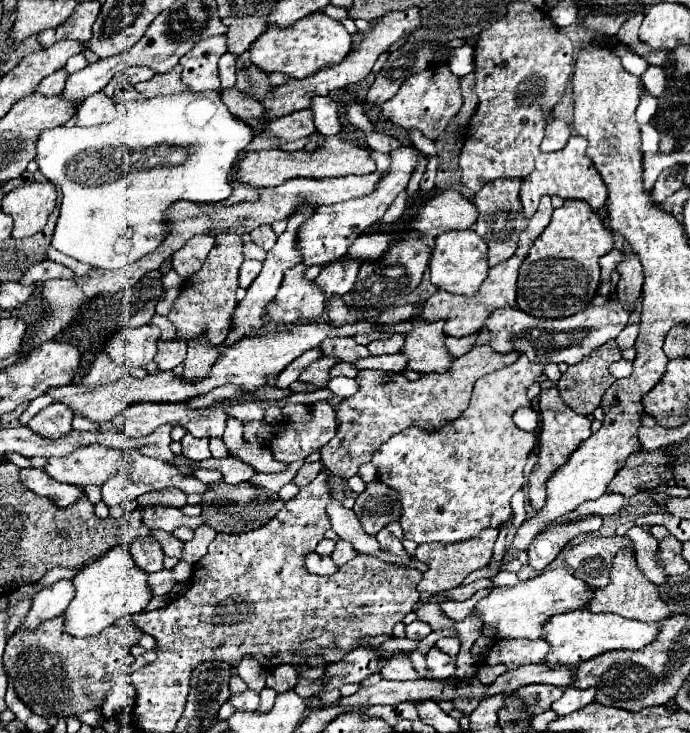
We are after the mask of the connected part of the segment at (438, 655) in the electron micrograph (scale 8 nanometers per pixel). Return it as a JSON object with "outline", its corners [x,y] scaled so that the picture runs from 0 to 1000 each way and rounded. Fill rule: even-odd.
{"outline":[[[626,884],[617,892],[617,909],[620,909],[620,920],[629,922],[629,925],[635,925],[635,928],[658,922],[658,917],[661,917],[658,900],[649,892],[643,892],[643,889],[632,887],[632,884]]]}

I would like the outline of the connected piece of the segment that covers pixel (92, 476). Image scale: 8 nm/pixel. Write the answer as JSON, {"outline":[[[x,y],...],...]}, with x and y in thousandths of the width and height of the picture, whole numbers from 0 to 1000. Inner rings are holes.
{"outline":[[[142,606],[119,608],[90,625],[70,625],[64,636],[64,644],[72,652],[107,663],[148,663],[168,641],[188,644],[188,622],[183,622],[183,617],[157,614]]]}

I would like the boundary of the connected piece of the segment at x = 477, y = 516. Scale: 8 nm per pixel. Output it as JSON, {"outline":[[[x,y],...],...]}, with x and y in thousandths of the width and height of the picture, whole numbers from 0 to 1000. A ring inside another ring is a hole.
{"outline":[[[757,483],[745,497],[690,518],[684,546],[678,557],[667,565],[667,570],[655,573],[652,578],[643,578],[641,584],[635,584],[635,589],[623,589],[609,581],[591,581],[586,589],[559,600],[554,611],[539,619],[539,633],[548,638],[548,655],[580,674],[580,715],[586,723],[586,734],[600,737],[606,742],[638,739],[643,745],[652,745],[670,737],[690,734],[704,720],[725,723],[739,709],[739,682],[762,658],[757,641],[765,619],[777,608],[777,592],[754,587],[742,576],[742,565],[757,554],[768,554],[762,532],[771,521],[777,521],[786,508],[788,497],[768,494]]]}

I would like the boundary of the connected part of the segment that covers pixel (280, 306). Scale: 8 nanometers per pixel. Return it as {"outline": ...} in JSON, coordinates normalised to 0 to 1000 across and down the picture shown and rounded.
{"outline":[[[441,360],[414,368],[394,412],[386,415],[386,431],[400,442],[426,442],[429,437],[458,439],[470,423],[470,404],[455,385],[441,379]]]}

